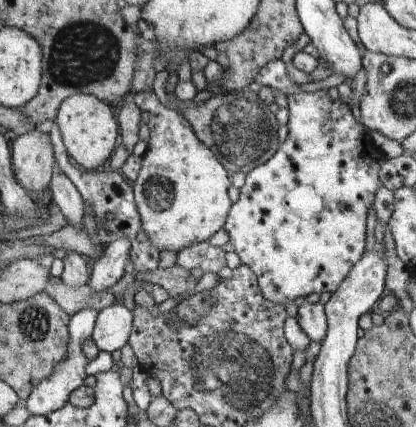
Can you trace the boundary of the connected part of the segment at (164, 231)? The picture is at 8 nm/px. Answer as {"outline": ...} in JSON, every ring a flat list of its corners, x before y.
{"outline":[[134,92,131,99,142,112,150,113,147,150,141,156,141,168,132,185,142,229,159,253,162,251,180,253,186,247,209,240,225,226,233,204,228,197,231,175,217,155,214,155,213,150,202,143,189,120,181,113,162,105,155,92]]}

